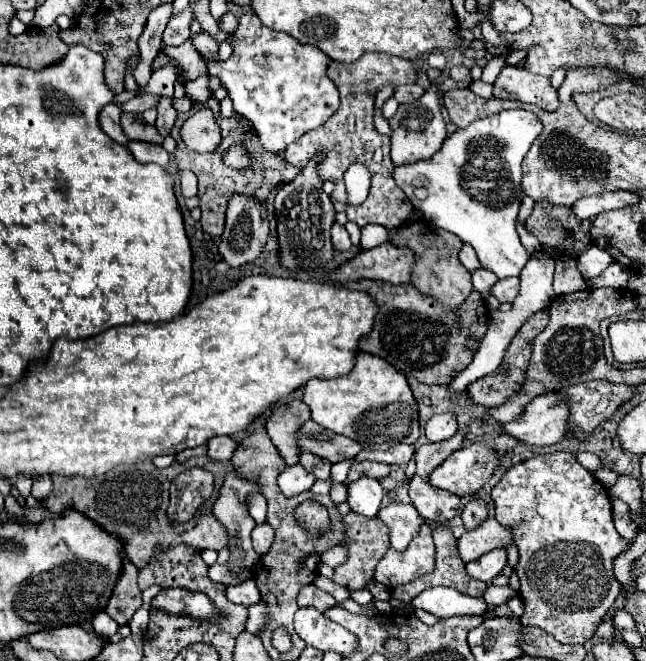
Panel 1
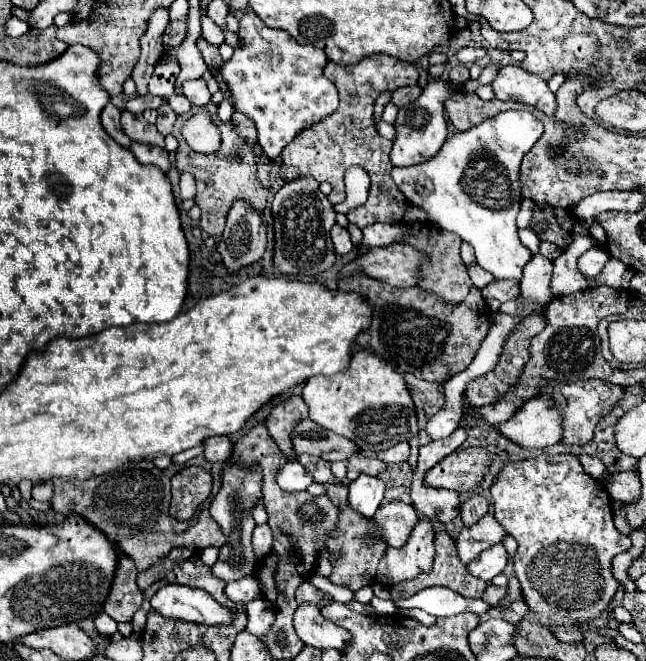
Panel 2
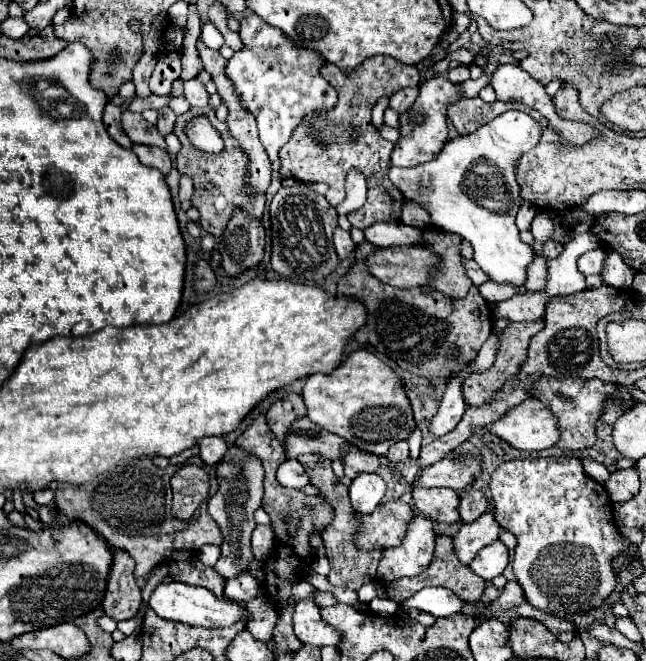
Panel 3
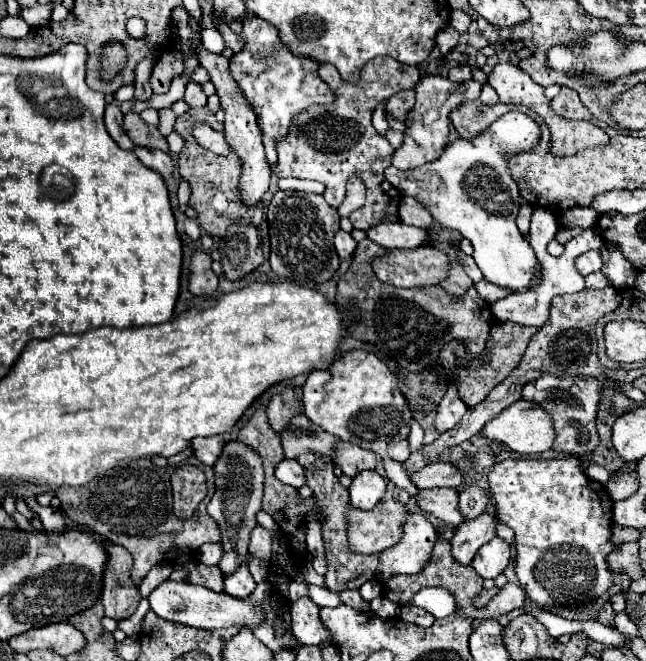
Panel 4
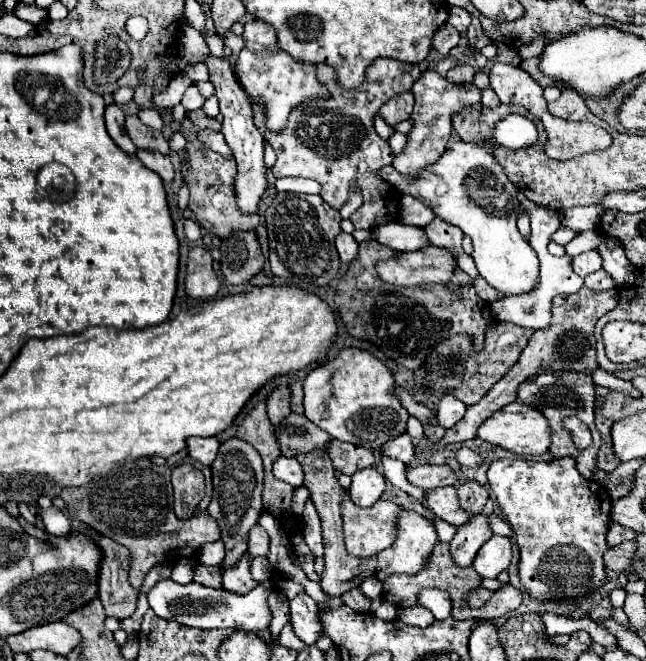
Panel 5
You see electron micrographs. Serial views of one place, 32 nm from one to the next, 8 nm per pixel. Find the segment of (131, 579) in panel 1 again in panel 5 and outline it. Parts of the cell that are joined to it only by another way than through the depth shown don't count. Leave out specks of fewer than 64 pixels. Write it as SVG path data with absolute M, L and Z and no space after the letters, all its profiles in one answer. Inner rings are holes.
M96 536L100 548L104 552L104 560L100 564L100 600L104 604L106 616L116 620L124 620L134 614L138 592L128 582L130 570L130 552L128 548L116 544L110 538Z

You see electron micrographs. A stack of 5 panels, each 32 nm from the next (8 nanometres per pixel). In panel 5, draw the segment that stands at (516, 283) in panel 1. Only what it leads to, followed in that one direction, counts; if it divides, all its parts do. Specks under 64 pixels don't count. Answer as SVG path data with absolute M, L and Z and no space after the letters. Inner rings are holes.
M478 278L478 280L474 280L474 290L476 290L476 294L482 298L482 300L486 300L486 302L494 302L494 300L498 300L498 298L502 298L502 292L498 292L496 288L492 288L486 280L482 280L482 278Z

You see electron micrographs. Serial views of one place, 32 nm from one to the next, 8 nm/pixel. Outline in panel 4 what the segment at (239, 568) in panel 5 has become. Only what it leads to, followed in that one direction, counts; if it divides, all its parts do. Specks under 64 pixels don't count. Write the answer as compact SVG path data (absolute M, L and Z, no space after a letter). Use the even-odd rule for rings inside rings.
M248 564L240 568L240 572L234 572L232 576L224 578L224 592L234 598L248 598L256 588L256 582L252 574L248 572Z

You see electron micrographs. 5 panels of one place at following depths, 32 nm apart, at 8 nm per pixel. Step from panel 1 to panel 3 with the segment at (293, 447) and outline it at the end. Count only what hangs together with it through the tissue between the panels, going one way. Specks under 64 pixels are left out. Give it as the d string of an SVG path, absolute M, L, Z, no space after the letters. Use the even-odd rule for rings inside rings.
M288 394L270 406L270 410L266 414L266 422L272 430L272 434L280 440L280 444L286 446L286 434L288 434L292 422L302 416L306 416L306 406L304 406L302 396Z

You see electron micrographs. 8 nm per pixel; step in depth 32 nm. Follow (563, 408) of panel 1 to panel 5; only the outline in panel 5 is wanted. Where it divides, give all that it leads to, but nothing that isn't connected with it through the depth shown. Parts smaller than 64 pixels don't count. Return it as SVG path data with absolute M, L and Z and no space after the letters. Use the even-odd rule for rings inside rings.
M512 402L482 424L482 428L478 430L478 438L486 440L494 446L502 446L520 456L540 456L540 454L548 452L548 446L552 440L552 430L548 426L546 416L540 410L536 410L528 404L522 404L522 402Z

